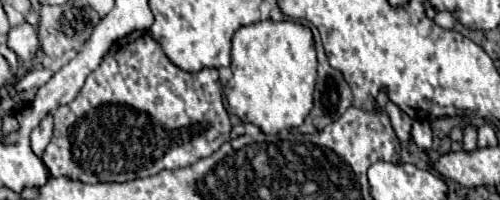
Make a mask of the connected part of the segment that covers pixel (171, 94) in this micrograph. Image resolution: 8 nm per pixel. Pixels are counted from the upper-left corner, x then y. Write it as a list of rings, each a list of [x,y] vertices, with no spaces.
[[[133,31],[129,37],[123,37],[119,41],[113,43],[113,47],[107,51],[107,55],[103,57],[101,65],[87,77],[83,89],[79,91],[79,95],[71,101],[71,105],[63,105],[53,113],[53,137],[51,143],[47,145],[45,153],[43,153],[43,163],[49,169],[51,177],[69,177],[73,181],[81,181],[81,183],[99,183],[99,181],[131,181],[137,177],[151,177],[157,175],[165,169],[181,169],[181,167],[189,167],[193,163],[197,163],[203,157],[213,155],[223,143],[227,143],[231,139],[231,121],[229,115],[223,107],[223,87],[219,83],[217,77],[217,69],[203,69],[199,73],[187,73],[183,69],[179,69],[177,65],[173,65],[169,61],[169,57],[163,53],[161,45],[151,37],[149,31]]]

